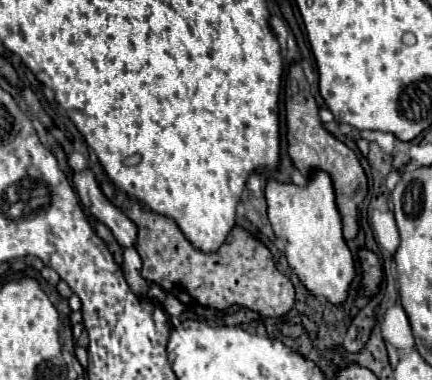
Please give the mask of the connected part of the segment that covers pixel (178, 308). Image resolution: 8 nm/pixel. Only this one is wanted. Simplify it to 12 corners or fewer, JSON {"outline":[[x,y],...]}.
{"outline":[[167,297],[163,303],[171,317],[179,317],[187,311],[187,305],[177,297]]}

